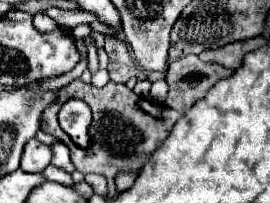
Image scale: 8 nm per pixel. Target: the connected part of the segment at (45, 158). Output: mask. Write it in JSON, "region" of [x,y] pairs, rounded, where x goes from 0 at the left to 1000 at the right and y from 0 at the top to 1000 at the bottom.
{"region":[[[107,690],[85,739],[78,837],[93,847],[159,847],[189,808],[189,729],[144,690]]]}

